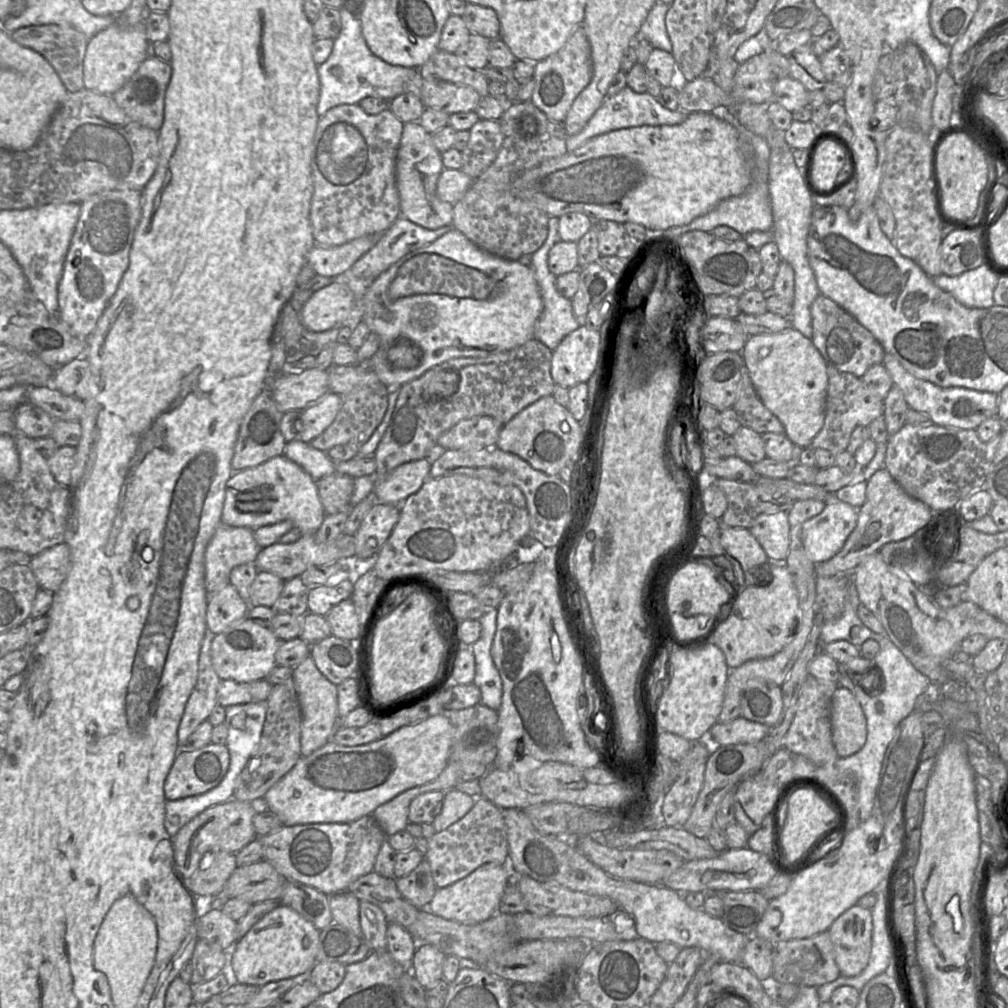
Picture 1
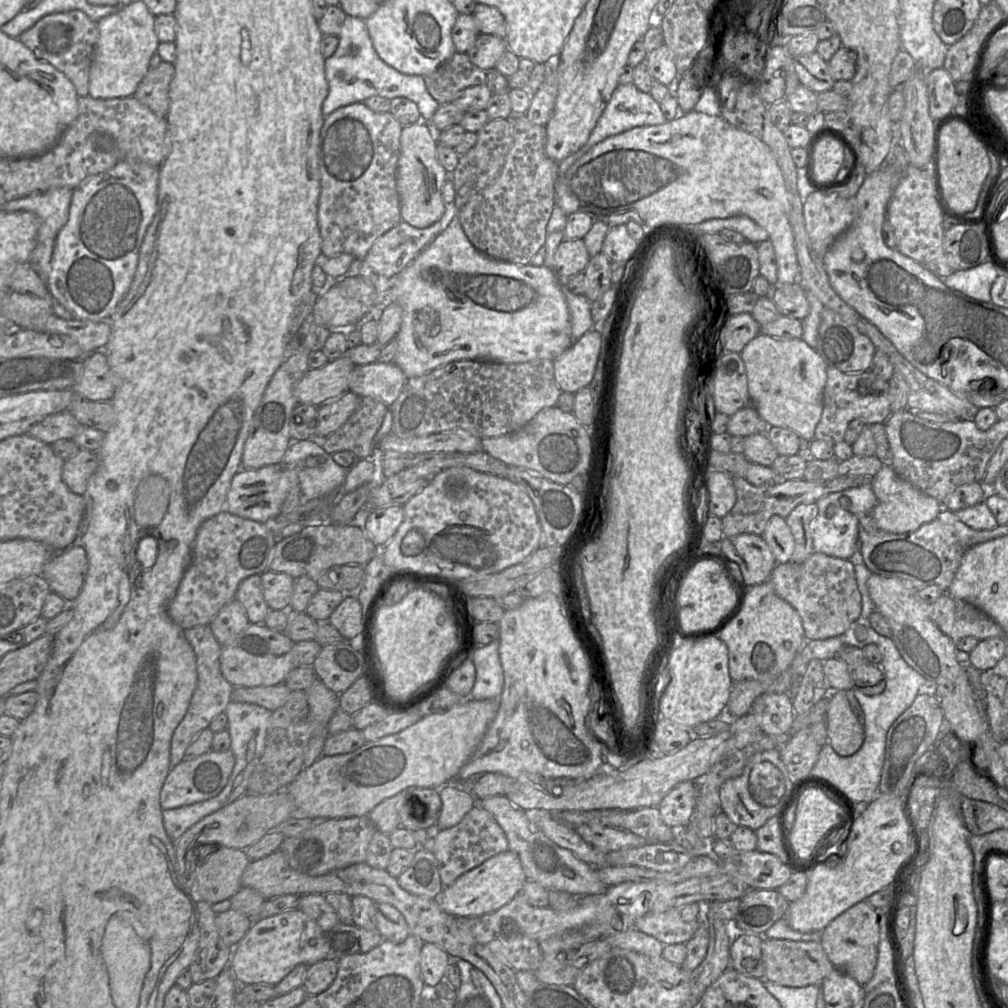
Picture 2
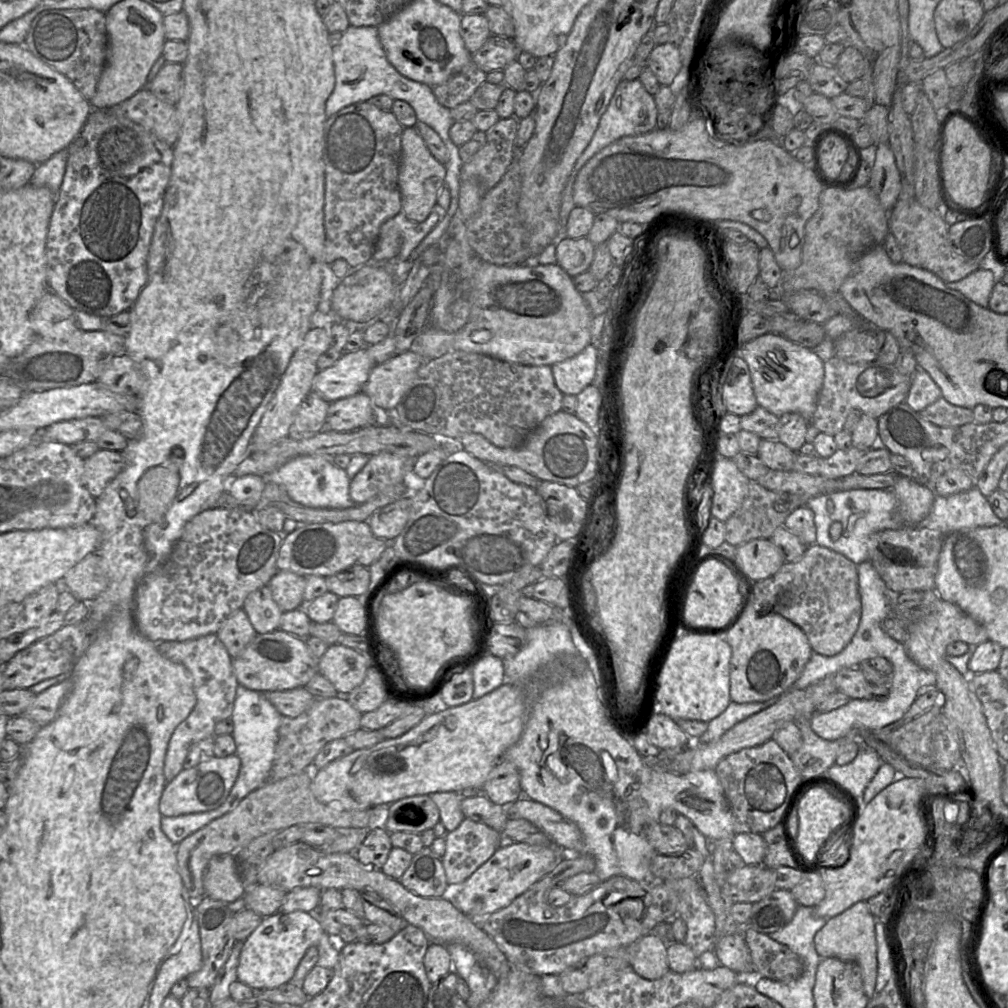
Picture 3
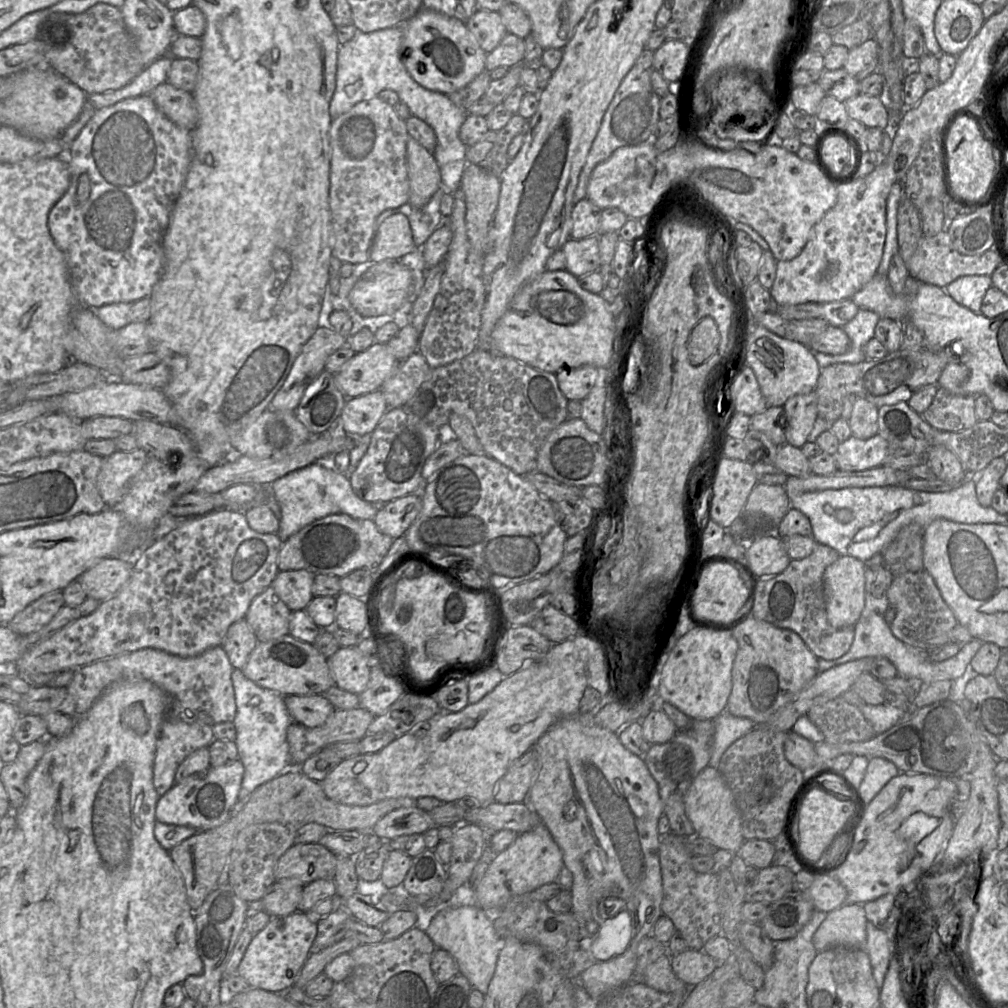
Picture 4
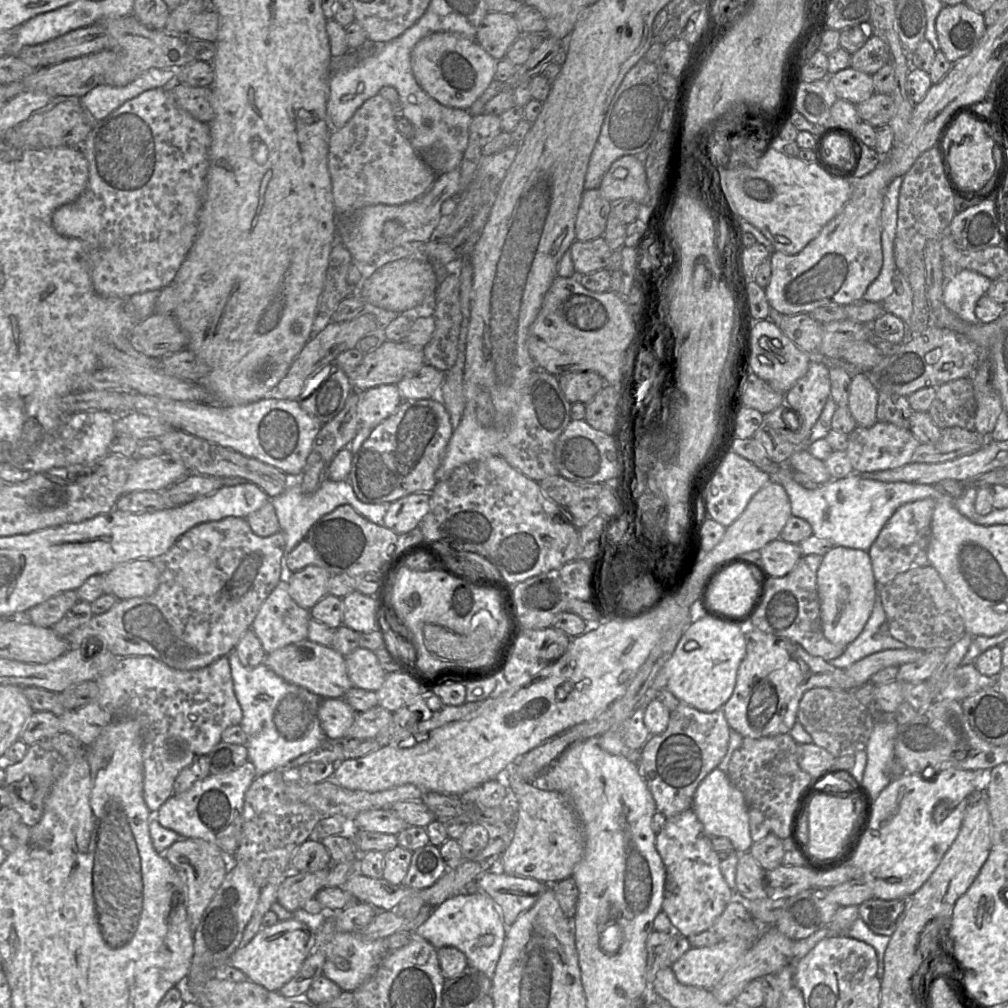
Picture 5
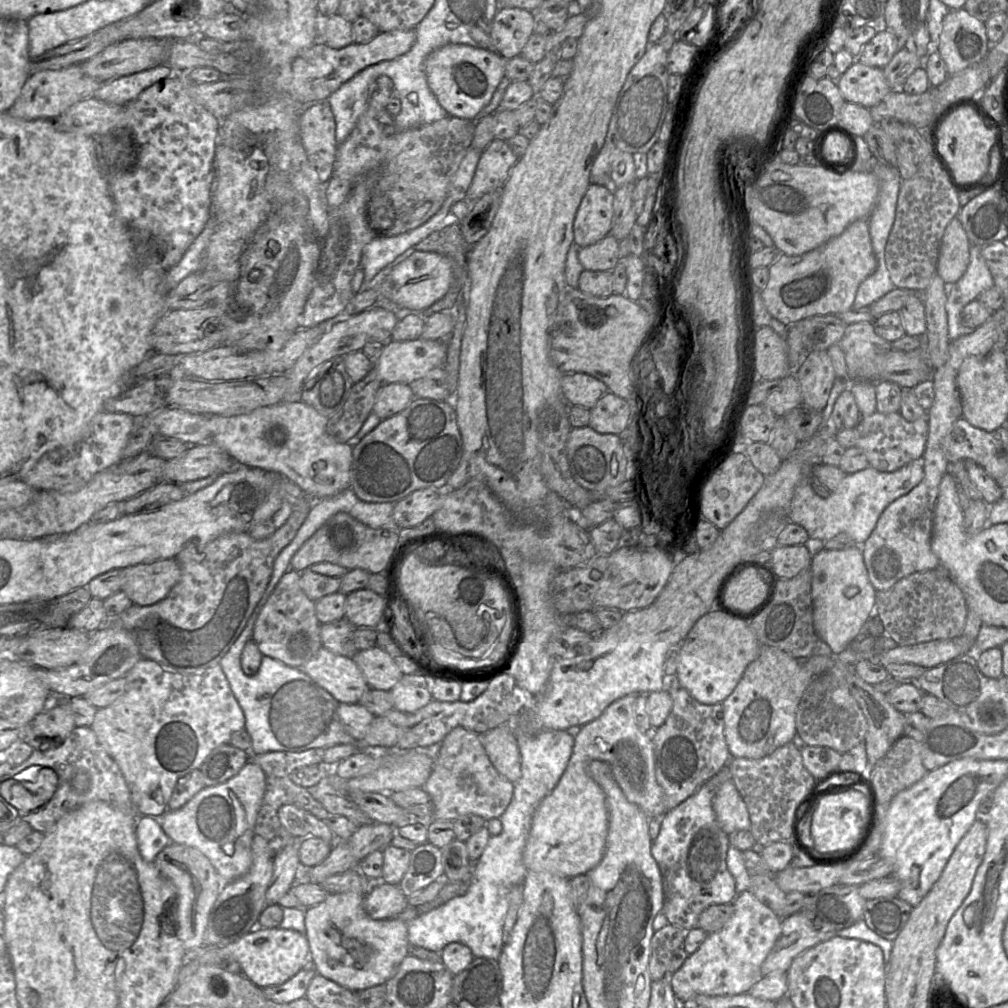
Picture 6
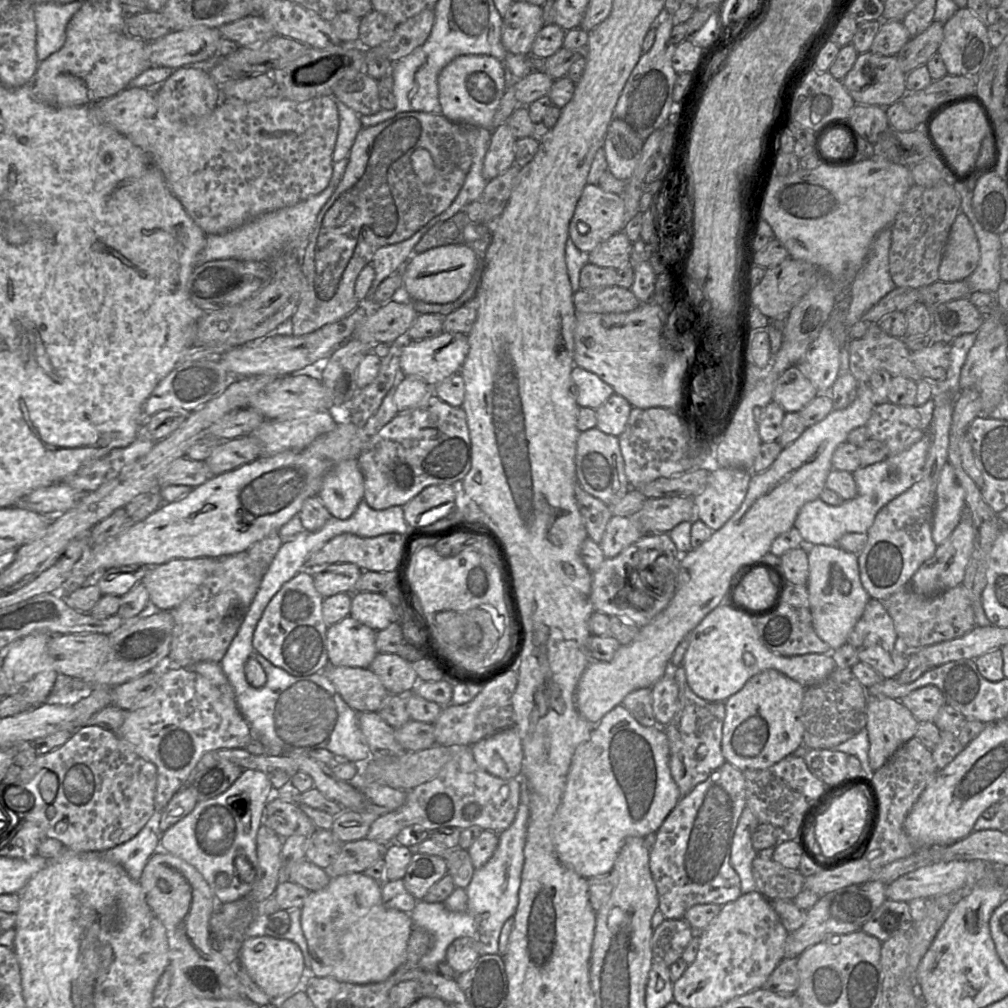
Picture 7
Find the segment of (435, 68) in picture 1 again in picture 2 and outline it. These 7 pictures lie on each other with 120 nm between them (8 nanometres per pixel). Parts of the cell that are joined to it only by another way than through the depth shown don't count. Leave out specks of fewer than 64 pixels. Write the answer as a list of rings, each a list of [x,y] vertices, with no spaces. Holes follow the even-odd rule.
[[[455,52],[433,73],[423,76],[429,94],[439,103],[452,103],[461,92],[486,84],[487,72],[471,63],[466,53]]]

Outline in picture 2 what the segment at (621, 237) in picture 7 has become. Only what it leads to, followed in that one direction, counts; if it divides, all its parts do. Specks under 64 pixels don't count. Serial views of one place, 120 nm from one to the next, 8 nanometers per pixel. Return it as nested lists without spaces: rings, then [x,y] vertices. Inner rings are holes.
[[[583,239],[563,240],[554,255],[554,271],[561,280],[583,273],[590,256]]]

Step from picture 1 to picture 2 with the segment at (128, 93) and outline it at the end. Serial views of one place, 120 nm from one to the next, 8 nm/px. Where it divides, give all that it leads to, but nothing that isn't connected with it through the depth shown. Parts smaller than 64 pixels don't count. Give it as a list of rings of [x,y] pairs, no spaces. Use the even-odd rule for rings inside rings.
[[[163,62],[150,68],[134,95],[157,116],[166,118],[169,109],[169,86],[175,73],[174,64]]]

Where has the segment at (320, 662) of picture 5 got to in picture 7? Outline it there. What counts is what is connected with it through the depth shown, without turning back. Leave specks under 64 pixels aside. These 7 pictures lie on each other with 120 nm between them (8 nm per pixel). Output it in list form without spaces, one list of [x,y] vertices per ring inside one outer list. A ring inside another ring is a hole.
[[[328,664],[321,672],[332,682],[344,701],[358,713],[378,712],[389,694],[369,668]]]

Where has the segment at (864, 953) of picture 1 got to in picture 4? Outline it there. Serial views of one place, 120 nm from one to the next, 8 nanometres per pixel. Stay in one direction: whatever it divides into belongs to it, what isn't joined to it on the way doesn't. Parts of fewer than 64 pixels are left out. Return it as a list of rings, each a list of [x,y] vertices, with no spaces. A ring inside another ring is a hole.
[[[843,904],[828,912],[813,936],[817,952],[844,946],[865,950],[867,917],[863,904]]]

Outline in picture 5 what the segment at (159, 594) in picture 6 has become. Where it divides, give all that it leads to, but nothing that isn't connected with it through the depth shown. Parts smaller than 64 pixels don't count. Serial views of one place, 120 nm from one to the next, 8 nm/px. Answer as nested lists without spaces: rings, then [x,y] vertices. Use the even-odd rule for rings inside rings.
[[[133,560],[103,575],[103,594],[111,594],[117,600],[150,596],[159,585],[159,577],[154,561]]]

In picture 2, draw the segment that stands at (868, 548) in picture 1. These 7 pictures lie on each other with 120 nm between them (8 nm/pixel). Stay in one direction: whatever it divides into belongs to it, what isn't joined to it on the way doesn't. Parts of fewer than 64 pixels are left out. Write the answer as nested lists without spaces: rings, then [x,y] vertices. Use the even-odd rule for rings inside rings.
[[[886,465],[870,479],[870,486],[877,497],[877,504],[871,511],[871,517],[878,528],[887,532],[914,532],[922,525],[933,521],[944,509],[942,503],[917,489],[901,478],[892,467]]]

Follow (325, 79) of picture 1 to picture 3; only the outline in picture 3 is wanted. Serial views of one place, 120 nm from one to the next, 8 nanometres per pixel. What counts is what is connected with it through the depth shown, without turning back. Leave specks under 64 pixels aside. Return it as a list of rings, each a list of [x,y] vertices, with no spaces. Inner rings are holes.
[[[361,26],[348,28],[342,33],[339,43],[332,47],[335,85],[325,105],[327,118],[341,109],[355,103],[367,102],[377,95],[386,95],[393,100],[403,100],[414,110],[418,121],[431,127],[441,138],[448,151],[448,160],[444,164],[446,169],[445,187],[449,189],[450,205],[447,212],[458,212],[460,170],[462,161],[459,156],[459,147],[449,136],[449,130],[454,121],[450,110],[441,105],[436,99],[432,87],[412,81],[402,76],[387,60],[384,49],[378,38],[377,27]]]

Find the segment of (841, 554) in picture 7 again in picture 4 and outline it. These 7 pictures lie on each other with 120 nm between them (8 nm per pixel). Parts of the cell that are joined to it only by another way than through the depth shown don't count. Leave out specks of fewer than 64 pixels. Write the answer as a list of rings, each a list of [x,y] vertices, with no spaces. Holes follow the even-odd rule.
[[[847,555],[840,556],[823,574],[828,622],[835,628],[855,626],[865,607],[867,563]]]

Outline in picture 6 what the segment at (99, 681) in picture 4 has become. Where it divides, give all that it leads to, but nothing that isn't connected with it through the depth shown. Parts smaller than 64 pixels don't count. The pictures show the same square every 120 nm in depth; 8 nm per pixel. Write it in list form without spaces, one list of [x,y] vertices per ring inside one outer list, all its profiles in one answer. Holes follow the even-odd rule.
[[[142,657],[124,676],[126,691],[111,705],[98,708],[90,728],[118,765],[139,815],[161,817],[178,780],[198,769],[215,748],[229,744],[231,735],[245,729],[245,718],[218,664],[196,674],[180,674]]]

